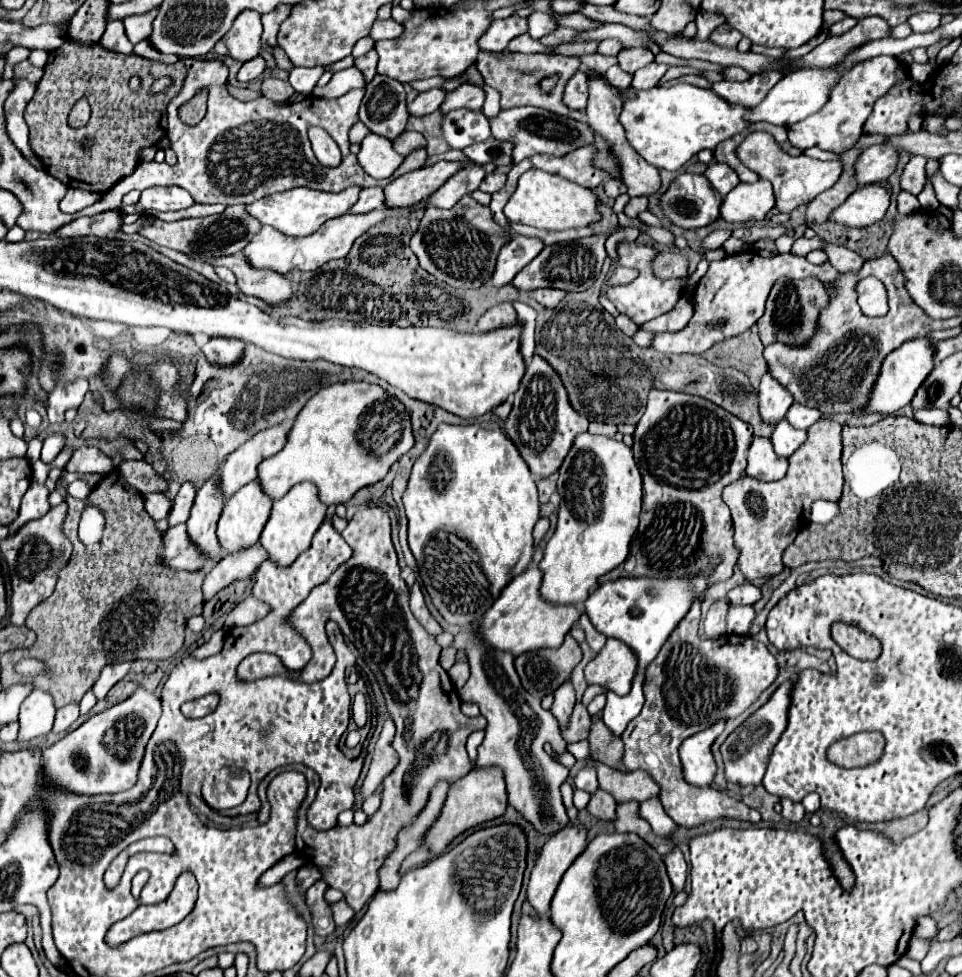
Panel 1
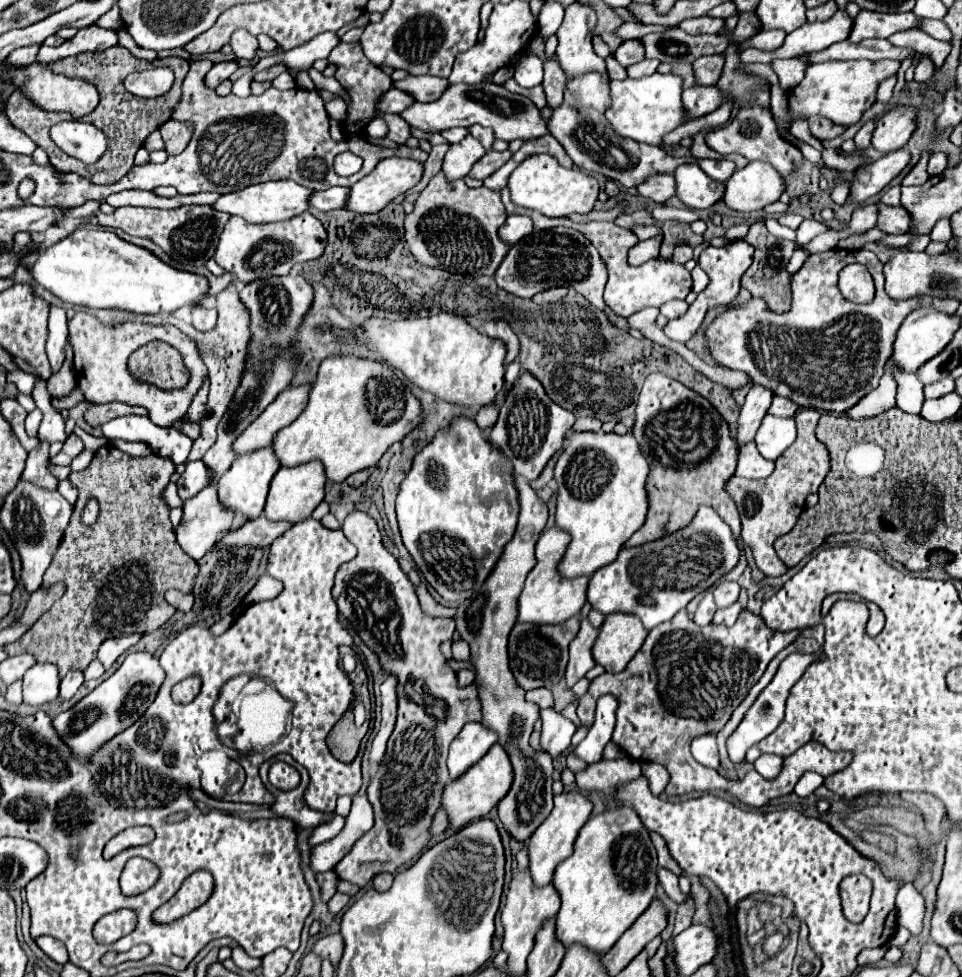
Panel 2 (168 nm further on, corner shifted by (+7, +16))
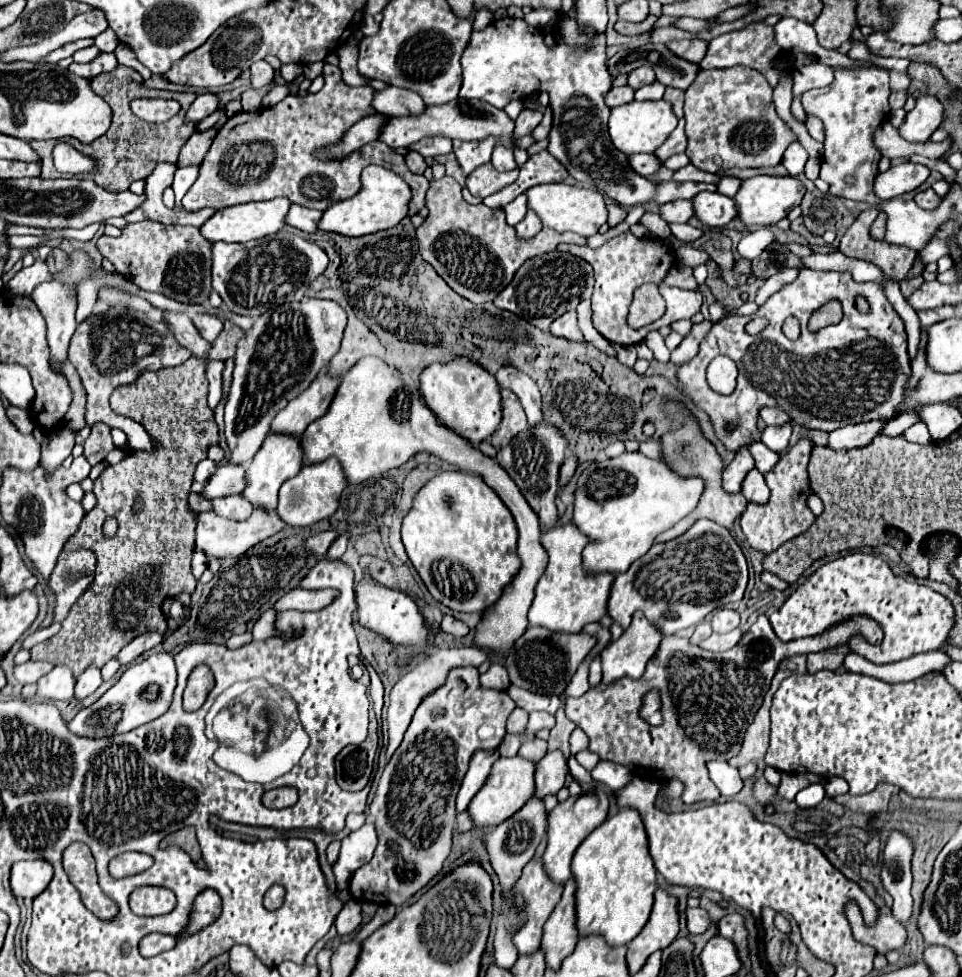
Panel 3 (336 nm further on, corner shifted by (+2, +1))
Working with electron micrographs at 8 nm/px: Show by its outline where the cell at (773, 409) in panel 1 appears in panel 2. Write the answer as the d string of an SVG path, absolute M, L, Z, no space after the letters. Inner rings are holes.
M756 382L750 386L750 390L746 394L746 402L740 410L740 420L738 420L740 426L738 426L738 432L736 432L738 446L742 446L742 444L746 444L748 440L754 438L756 430L762 424L762 418L770 410L772 398L774 398L774 392L768 390L766 386L756 384Z

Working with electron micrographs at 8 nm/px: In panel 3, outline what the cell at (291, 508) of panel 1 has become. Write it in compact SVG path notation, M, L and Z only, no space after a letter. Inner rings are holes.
M329 457L321 463L305 465L293 479L287 479L287 483L281 485L277 513L291 527L307 527L321 519L329 519L335 513L339 505L339 497L345 487L347 487L347 479L341 463L335 457Z

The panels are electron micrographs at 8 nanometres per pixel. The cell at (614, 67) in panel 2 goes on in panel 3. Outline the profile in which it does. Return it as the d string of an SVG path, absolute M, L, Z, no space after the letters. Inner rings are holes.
M627 85L627 87L611 87L611 91L607 93L605 97L605 103L613 109L613 107L619 107L619 105L625 105L625 103L631 103L633 101L633 89Z

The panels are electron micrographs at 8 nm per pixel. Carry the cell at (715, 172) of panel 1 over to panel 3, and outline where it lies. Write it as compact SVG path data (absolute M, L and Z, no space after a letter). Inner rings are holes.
M723 177L723 179L717 183L717 191L719 191L721 195L735 197L735 193L739 191L739 185L741 185L741 181L739 181L739 179L733 179L733 177Z

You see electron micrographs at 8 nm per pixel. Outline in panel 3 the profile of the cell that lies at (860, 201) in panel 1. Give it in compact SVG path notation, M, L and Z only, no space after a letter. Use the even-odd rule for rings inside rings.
M905 161L901 165L893 165L885 173L879 173L873 189L879 195L879 199L893 199L915 191L919 185L927 181L927 177L929 177L929 169L925 165Z

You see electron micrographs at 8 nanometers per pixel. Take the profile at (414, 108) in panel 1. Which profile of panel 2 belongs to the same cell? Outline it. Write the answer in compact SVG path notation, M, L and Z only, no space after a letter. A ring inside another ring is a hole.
M392 86L392 88L384 94L384 98L382 98L382 102L380 102L380 110L382 110L382 112L404 112L404 110L410 108L414 102L416 102L416 100L414 100L412 94L402 92L402 90L398 90L398 88Z

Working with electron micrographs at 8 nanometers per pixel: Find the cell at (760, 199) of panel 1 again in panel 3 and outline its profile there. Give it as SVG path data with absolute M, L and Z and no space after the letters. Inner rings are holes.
M767 175L751 177L741 183L741 189L735 195L735 201L739 207L739 219L749 227L775 225L777 221L787 217L787 213L793 207L797 207L801 203L803 195L805 195L805 187L797 177L791 177L791 175L787 175L787 177L767 177Z

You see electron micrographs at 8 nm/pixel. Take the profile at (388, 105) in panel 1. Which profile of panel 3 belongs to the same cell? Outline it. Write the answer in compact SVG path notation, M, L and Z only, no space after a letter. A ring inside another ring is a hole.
M409 151L409 153L407 153L407 157L405 157L405 161L407 161L407 167L409 167L413 173L423 175L423 173L425 173L425 169L427 169L425 159L423 159L419 153L415 153L415 151Z

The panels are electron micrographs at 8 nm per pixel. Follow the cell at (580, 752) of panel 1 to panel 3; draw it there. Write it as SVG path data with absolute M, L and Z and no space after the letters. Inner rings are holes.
M561 751L547 753L537 763L537 771L535 771L535 795L539 799L545 799L547 795L557 793L563 787L563 783L565 783L565 775L567 775L567 761L561 755Z

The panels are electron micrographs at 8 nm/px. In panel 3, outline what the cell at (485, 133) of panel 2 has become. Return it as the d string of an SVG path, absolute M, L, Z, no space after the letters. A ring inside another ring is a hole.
M497 145L497 147L495 147L491 163L493 163L493 167L495 167L497 171L517 169L517 163L515 163L515 157L513 157L513 149L511 149L511 147L505 147L505 145Z

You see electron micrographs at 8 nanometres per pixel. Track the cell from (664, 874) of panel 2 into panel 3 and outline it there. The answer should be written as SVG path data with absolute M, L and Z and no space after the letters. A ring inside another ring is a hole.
M697 907L697 909L687 909L687 927L689 927L689 933L693 935L701 935L709 929L711 925L711 919L707 915L705 909Z

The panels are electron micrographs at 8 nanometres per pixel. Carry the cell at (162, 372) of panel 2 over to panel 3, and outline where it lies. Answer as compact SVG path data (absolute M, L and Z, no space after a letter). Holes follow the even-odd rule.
M225 321L223 331L221 331L219 337L211 343L211 349L207 351L207 355L205 355L203 359L199 359L199 357L193 355L189 361L185 361L185 363L179 365L179 367L167 367L167 369L161 369L161 371L145 371L145 373L141 373L141 375L137 377L137 381L133 381L131 385L121 385L121 387L117 387L117 389L113 391L113 395L111 395L111 409L117 411L117 415L125 415L125 417L129 417L129 419L141 423L141 425L145 427L145 431L151 435L151 439L155 441L155 449L153 449L153 451L131 451L131 453L125 455L123 461L119 461L117 465L105 467L105 471L103 471L103 473L99 475L99 479L95 481L93 493L97 495L97 505L95 505L95 509L91 509L91 511L85 515L85 519L81 521L81 525L79 525L77 533L73 535L73 539L69 539L69 541L65 543L65 551L73 551L73 549L81 547L81 549L91 549L91 551L97 555L97 575L95 575L95 581L93 581L93 583L87 587L87 591L75 601L75 605L71 607L67 619L63 621L63 627L61 627L61 631L57 633L57 637L53 637L53 639L49 639L49 641L45 641L45 643L41 643L41 645L37 645L37 647L31 649L31 659L35 659L35 661L51 661L51 663L55 663L55 665L67 665L67 667L73 669L73 675L79 677L79 675L85 671L85 667L87 667L89 663L97 663L97 667L103 667L109 659L117 657L117 653L119 653L133 637L137 637L137 635L141 635L141 633L145 633L145 631L157 631L157 633L165 635L165 633L167 633L167 621L165 621L165 617L161 615L161 603L163 603L167 597L175 597L175 595L179 595L179 593L183 593L183 591L189 591L189 593L195 591L197 579L195 579L193 573L191 573L191 555L193 555L193 551L195 551L195 525L197 525L197 513L189 507L187 497L189 497L189 493L191 493L191 483L193 483L193 475L195 475L197 463L203 461L203 459L207 459L207 449L209 449L211 445L219 445L219 429L217 429L215 417L213 417L213 413L209 411L209 405L207 405L207 387L209 387L209 383L207 383L207 377L205 377L205 371L207 371L207 361L227 361L227 359L231 359L231 357L235 355L235 351L237 351L237 343L241 341L243 335L245 335L245 333L243 333L241 327L233 325L231 321ZM137 499L141 499L141 503L143 503L143 509L141 509L141 511L135 511L135 509L133 509L133 505L135 505ZM107 517L115 517L115 519L117 519L119 529L117 529L115 537L105 537L105 535L103 535L103 523L105 523Z

